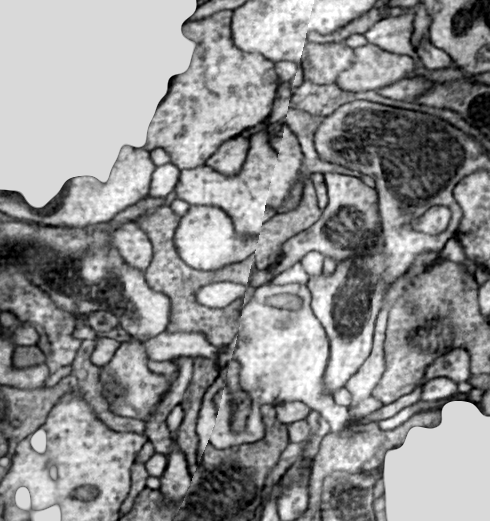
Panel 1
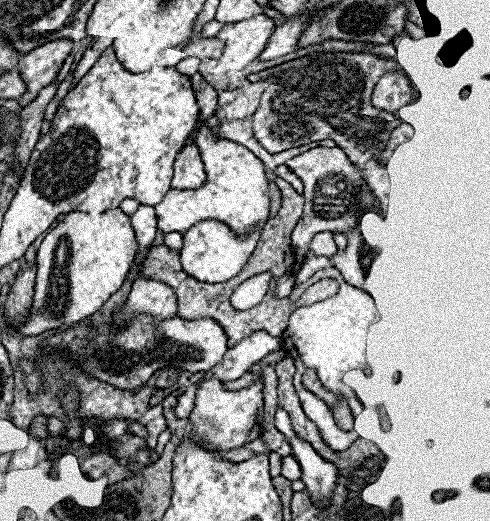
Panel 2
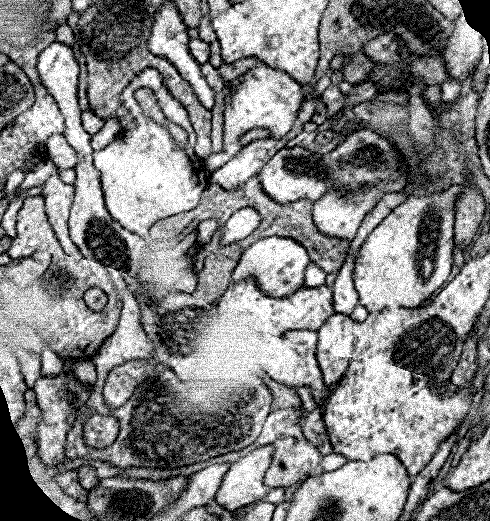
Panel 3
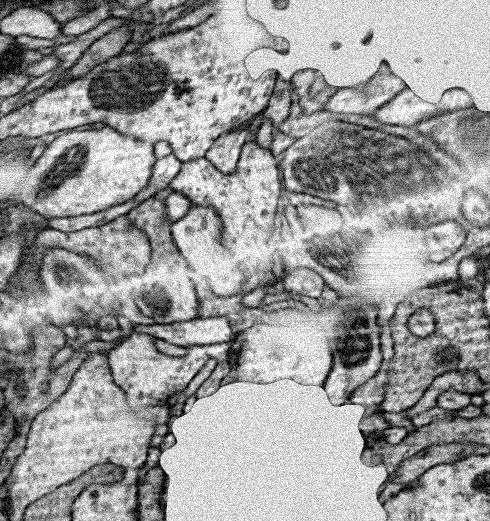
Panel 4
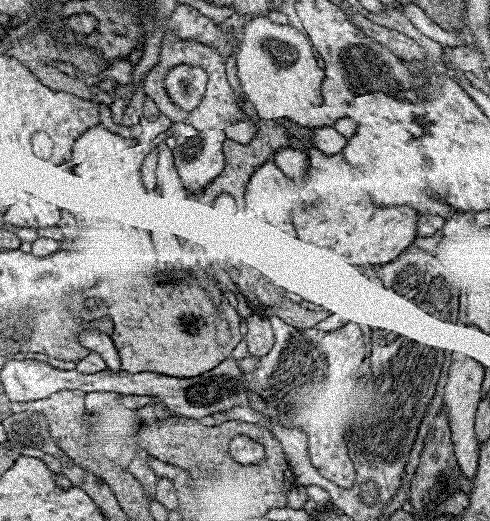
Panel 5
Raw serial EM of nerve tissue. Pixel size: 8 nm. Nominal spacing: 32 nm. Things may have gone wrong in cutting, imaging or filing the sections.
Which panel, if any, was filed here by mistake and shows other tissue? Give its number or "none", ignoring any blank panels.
none

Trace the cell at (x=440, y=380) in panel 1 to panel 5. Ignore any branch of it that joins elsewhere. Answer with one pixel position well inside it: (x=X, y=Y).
(x=166, y=494)

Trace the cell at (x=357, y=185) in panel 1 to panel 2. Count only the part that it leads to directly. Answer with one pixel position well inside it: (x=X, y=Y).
(x=337, y=195)

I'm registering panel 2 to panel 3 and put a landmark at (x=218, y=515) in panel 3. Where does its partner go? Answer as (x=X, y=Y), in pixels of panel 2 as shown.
(x=273, y=8)

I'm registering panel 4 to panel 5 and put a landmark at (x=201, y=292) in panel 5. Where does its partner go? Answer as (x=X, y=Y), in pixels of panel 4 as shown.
(x=253, y=329)

